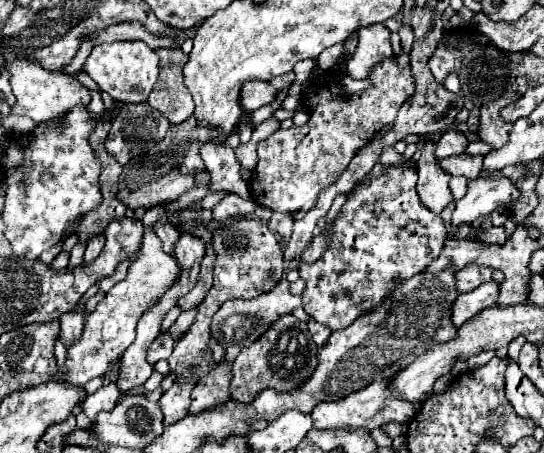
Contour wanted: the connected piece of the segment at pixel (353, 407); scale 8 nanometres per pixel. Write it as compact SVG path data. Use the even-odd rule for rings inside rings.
M376 380L378 384L368 384L368 388L360 388L360 392L352 392L334 402L322 402L312 410L314 428L380 428L388 422L408 424L414 416L414 406L408 400L400 400L400 396L392 396L388 392L388 384L392 380Z

